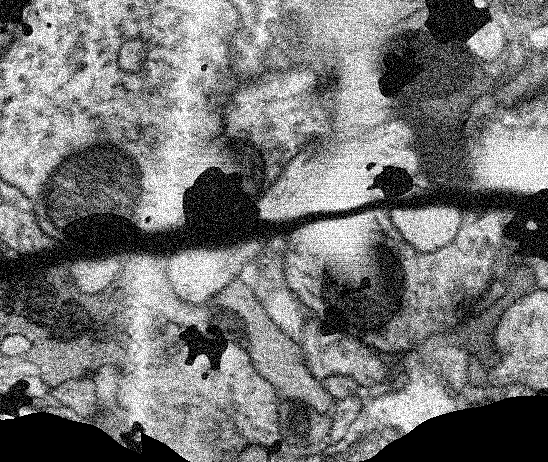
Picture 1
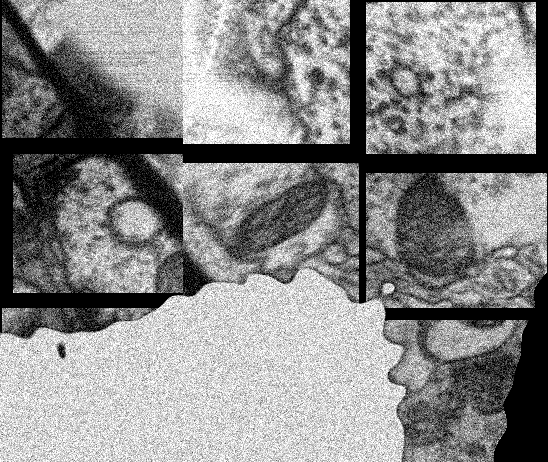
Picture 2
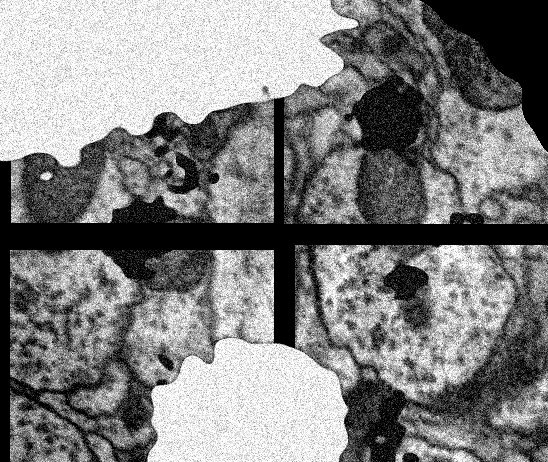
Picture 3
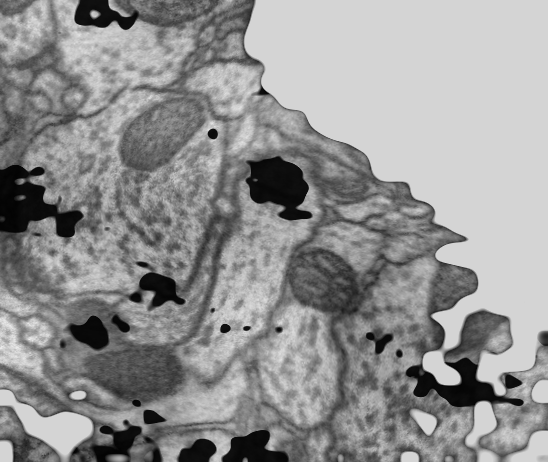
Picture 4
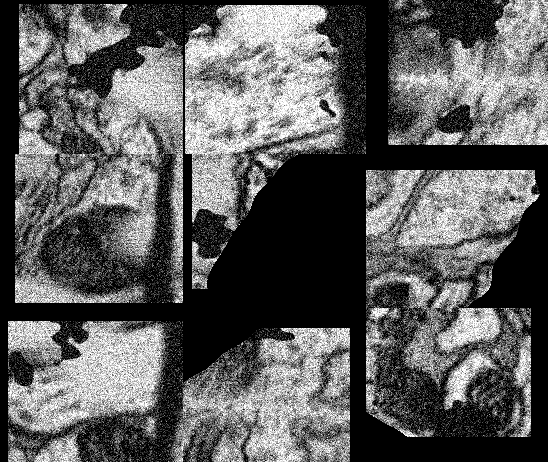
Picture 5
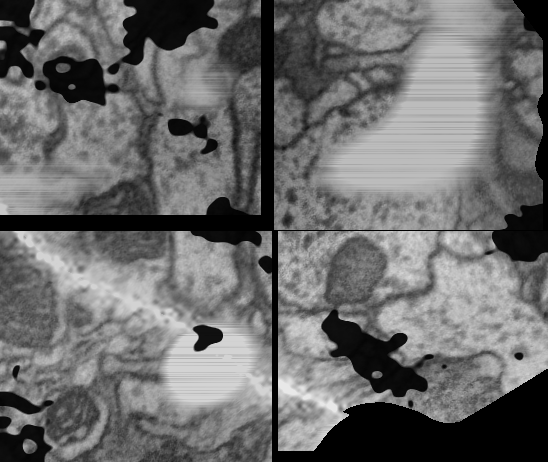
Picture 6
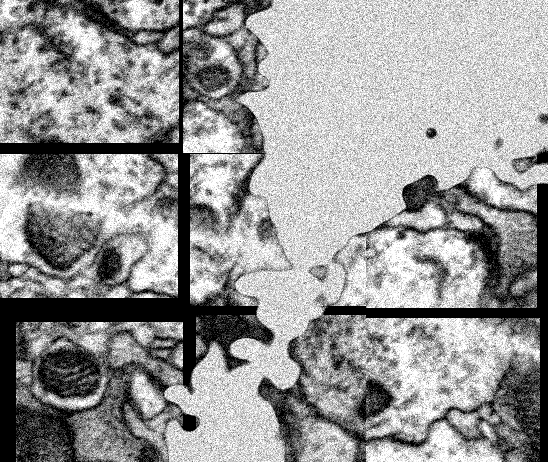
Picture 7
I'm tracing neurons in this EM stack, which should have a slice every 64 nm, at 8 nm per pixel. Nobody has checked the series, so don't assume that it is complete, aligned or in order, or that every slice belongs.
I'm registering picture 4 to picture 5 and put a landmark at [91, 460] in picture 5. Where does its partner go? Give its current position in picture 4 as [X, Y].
[333, 262]

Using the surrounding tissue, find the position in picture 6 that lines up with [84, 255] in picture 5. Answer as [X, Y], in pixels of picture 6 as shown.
[22, 320]

